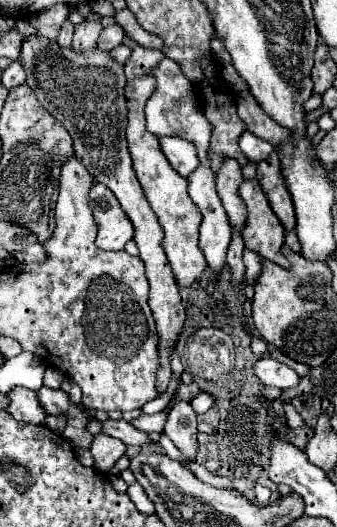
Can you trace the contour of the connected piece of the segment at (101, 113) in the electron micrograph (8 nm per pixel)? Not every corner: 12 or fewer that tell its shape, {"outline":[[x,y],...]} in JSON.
{"outline":[[48,38],[26,84],[118,198],[146,264],[164,394],[186,312],[132,170],[120,68]]}

